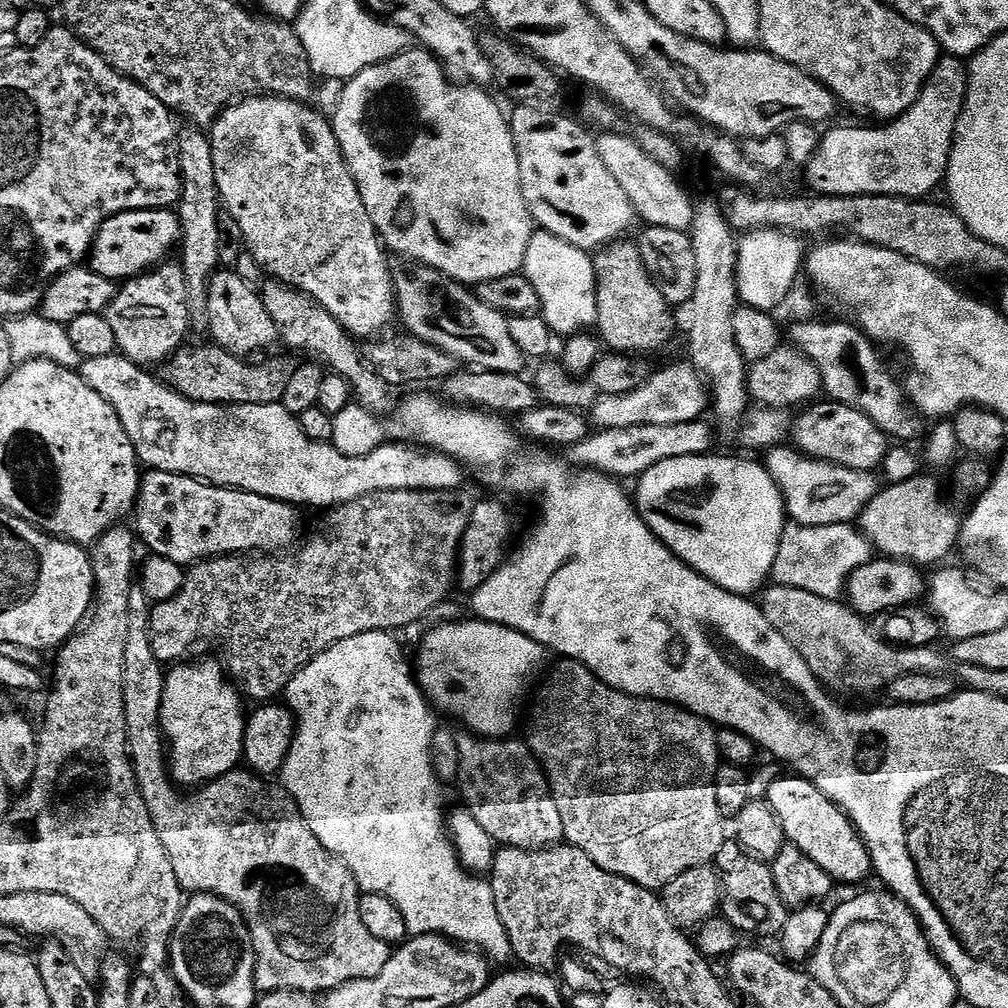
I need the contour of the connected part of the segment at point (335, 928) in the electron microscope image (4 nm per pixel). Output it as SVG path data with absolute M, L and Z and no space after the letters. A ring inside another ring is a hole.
M133 586L126 634L126 670L122 674L128 757L132 760L136 786L146 802L146 810L150 810L150 818L154 822L154 830L158 830L158 838L162 838L162 846L166 846L166 854L170 854L170 862L174 866L174 874L178 874L181 888L188 894L217 896L219 900L236 907L256 951L256 986L261 993L323 994L343 984L382 974L393 949L366 930L359 914L362 893L354 874L338 857L330 854L318 838L314 838L314 830L310 830L300 808L283 786L248 770L233 770L189 791L192 792L189 796L180 793L183 791L170 775L166 741L160 730L166 668L158 662L158 658L154 658L148 629L151 617L148 595L139 586Z

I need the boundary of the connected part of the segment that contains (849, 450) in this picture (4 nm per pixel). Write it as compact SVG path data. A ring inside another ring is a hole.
M835 402L820 403L805 407L799 413L801 416L791 421L791 447L812 460L825 460L850 470L875 473L883 465L888 453L889 437L884 435L884 431L875 422L866 418L866 414L850 406Z

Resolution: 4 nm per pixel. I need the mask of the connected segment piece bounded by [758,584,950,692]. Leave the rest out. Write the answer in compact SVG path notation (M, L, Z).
M776 584L763 589L758 603L766 616L766 622L802 654L802 662L810 666L816 679L829 689L837 688L840 692L876 692L887 689L898 678L906 678L906 674L945 675L949 670L950 660L947 655L939 652L936 646L926 648L897 647L887 640L868 632L869 621L852 611L847 603L840 600L827 600L818 594L810 594L810 590L798 590L785 584Z

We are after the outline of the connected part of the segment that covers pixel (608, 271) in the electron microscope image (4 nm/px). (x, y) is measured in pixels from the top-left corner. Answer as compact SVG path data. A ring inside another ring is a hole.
M617 242L615 244L609 244L603 250L597 251L594 256L594 263L596 265L596 322L594 325L595 331L598 333L599 339L603 341L605 345L608 344L613 353L627 354L632 358L648 358L651 352L660 352L668 343L672 340L672 335L677 335L678 329L676 326L676 317L674 315L673 305L666 302L666 298L662 298L662 290L658 290L658 286L650 278L650 274L646 270L646 266L642 262L642 254L639 247L635 243L624 244L628 242Z

